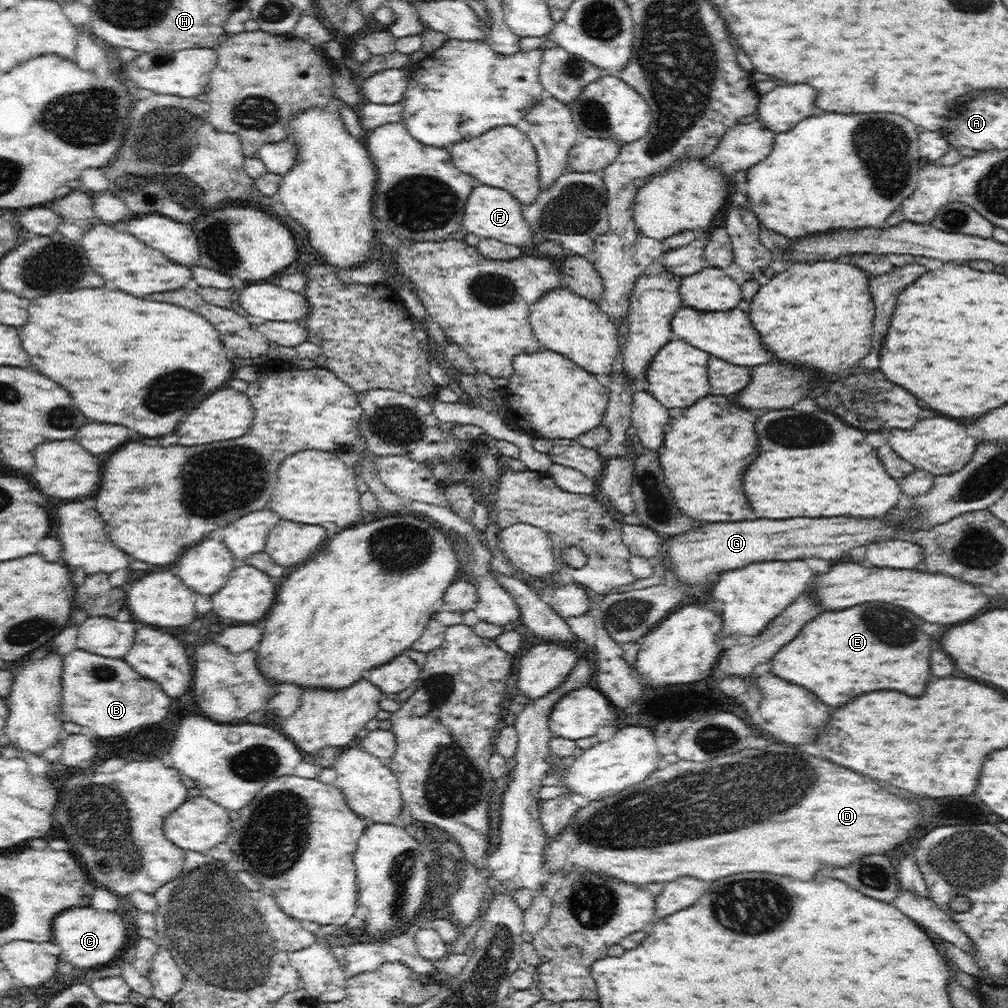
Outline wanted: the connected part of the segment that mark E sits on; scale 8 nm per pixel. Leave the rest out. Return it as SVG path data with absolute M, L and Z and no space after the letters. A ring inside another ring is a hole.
M886 602L822 612L772 656L771 671L778 678L810 688L828 706L846 704L850 698L874 690L900 690L908 696L920 696L930 676L930 636L924 634L922 624L924 620L916 614Z

